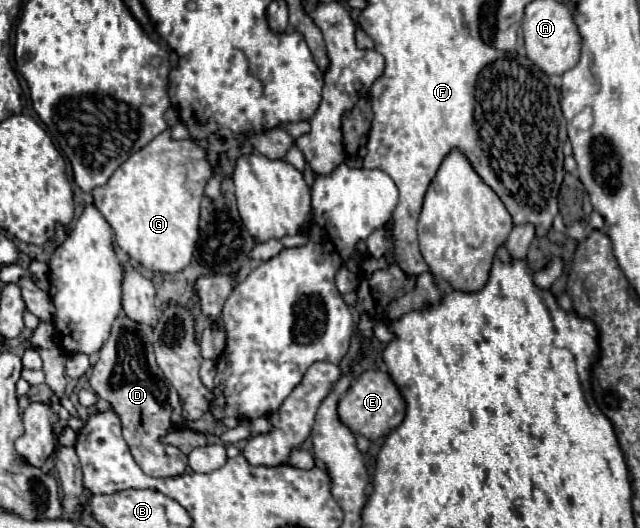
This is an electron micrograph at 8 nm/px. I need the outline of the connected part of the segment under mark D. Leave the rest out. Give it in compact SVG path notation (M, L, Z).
M124 315L114 321L110 337L100 349L98 361L92 369L90 385L96 395L106 399L122 419L122 435L130 447L132 457L146 475L176 477L186 471L188 457L180 449L172 445L162 445L160 441L162 435L172 431L172 411L180 405L180 397L156 365L146 327L136 325Z

